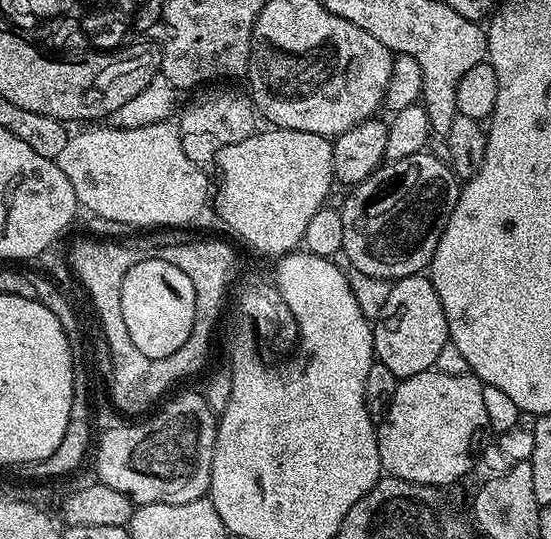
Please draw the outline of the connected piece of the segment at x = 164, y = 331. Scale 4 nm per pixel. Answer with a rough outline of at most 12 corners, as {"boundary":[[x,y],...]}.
{"boundary":[[138,264],[122,312],[134,344],[166,356],[194,316],[190,279]]}

